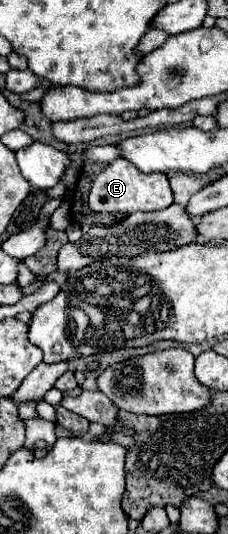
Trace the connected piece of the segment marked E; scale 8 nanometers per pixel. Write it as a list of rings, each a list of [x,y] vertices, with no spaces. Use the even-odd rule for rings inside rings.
[[[117,158],[93,180],[87,202],[93,212],[121,212],[121,214],[133,214],[139,210],[153,212],[153,210],[163,210],[171,206],[173,192],[165,174],[161,172],[143,174],[143,172],[137,172],[137,168],[133,168],[131,164],[125,164],[125,160]]]

